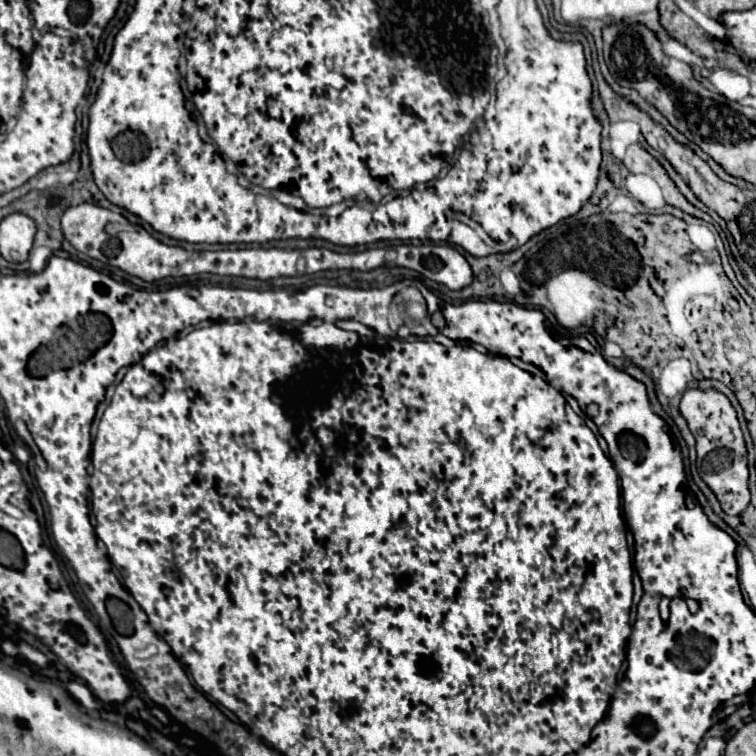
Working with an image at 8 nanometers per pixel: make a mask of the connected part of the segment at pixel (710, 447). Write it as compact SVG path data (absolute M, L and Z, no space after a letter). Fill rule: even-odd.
M689 389L683 393L681 399L681 415L685 417L697 445L697 471L701 479L709 485L715 497L721 503L721 509L727 515L739 515L749 505L749 489L747 489L747 451L743 433L739 429L739 421L735 409L731 407L729 399L719 391L699 391Z

